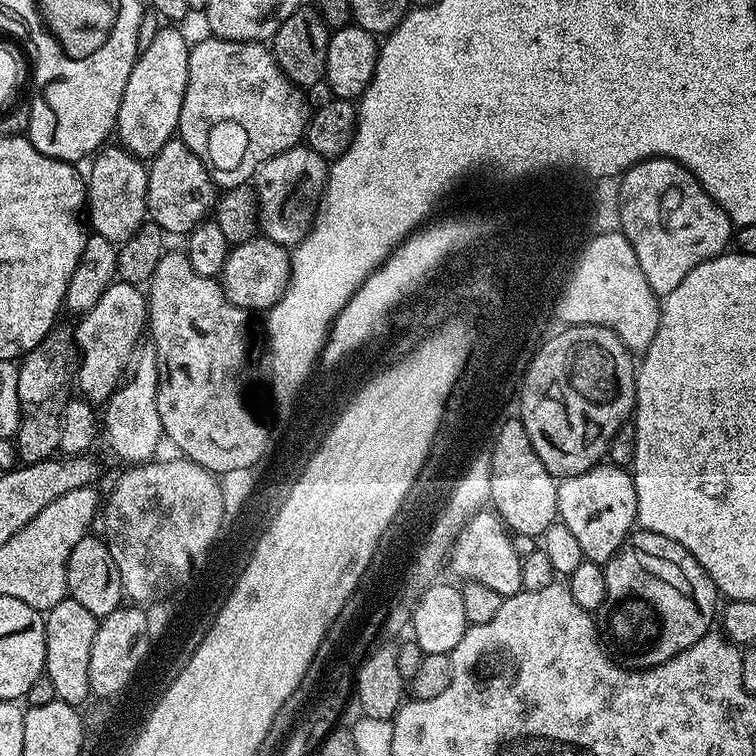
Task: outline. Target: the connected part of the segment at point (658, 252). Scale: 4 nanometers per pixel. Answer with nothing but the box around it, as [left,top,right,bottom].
[622,160,734,298]

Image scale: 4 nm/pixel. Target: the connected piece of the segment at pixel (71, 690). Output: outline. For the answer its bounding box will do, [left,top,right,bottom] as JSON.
[44,598,98,706]

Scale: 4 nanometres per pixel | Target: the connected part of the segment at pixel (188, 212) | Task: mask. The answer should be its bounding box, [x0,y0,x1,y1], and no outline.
[147,138,218,233]

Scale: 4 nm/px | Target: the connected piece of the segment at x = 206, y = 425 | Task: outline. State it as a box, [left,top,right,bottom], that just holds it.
[146,251,264,474]

